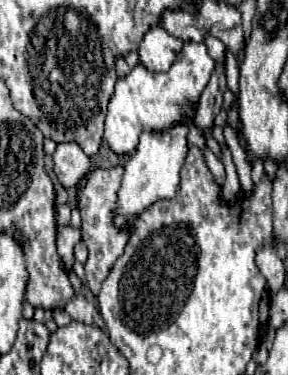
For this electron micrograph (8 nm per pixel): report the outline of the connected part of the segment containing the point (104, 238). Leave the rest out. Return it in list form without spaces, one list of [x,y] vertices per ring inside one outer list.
[[[113,166],[113,168],[95,168],[89,178],[87,184],[83,186],[81,194],[79,194],[79,212],[81,212],[81,240],[85,242],[87,250],[89,250],[89,260],[85,264],[85,274],[87,280],[85,284],[89,286],[89,290],[97,296],[101,290],[103,280],[109,276],[111,266],[115,264],[115,260],[123,254],[123,248],[129,240],[129,232],[133,228],[113,228],[113,212],[117,208],[117,190],[121,186],[121,176],[123,176],[123,166]]]

